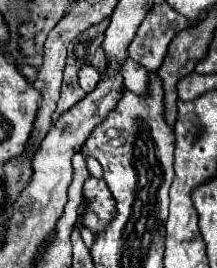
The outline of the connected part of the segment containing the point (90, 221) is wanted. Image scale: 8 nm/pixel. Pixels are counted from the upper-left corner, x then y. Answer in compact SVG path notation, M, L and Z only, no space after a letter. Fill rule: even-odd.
M87 178L83 184L83 224L93 232L103 230L115 214L115 202L103 180Z

